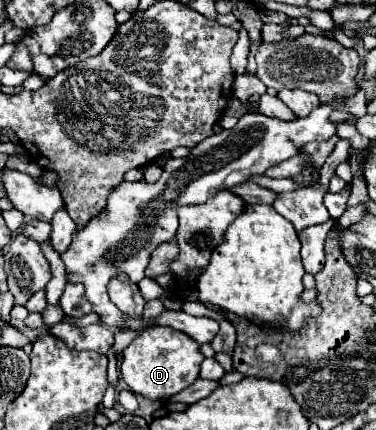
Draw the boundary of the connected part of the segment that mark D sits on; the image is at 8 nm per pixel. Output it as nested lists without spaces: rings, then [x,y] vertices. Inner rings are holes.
[[[152,326],[142,330],[142,334],[134,338],[124,350],[120,374],[134,394],[142,394],[144,398],[156,402],[188,388],[198,378],[202,360],[204,356],[200,352],[200,344],[194,342],[188,334],[164,326]]]

